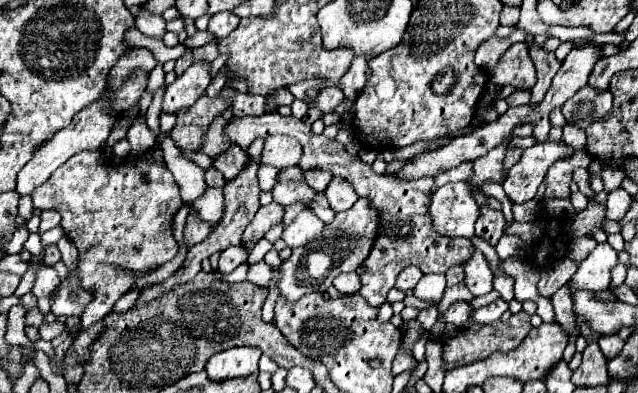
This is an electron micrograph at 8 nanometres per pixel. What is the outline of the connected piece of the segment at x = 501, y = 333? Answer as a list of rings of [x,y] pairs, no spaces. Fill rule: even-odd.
[[[514,315],[514,317],[510,317],[508,323],[494,321],[490,325],[476,325],[470,319],[468,327],[460,329],[460,333],[452,341],[448,341],[446,349],[442,351],[442,357],[444,357],[448,369],[460,367],[460,365],[470,365],[470,363],[476,363],[476,361],[482,361],[482,359],[490,357],[496,351],[512,351],[512,349],[516,349],[516,345],[520,345],[520,341],[524,341],[524,337],[528,335],[530,329],[532,329],[530,315]]]

